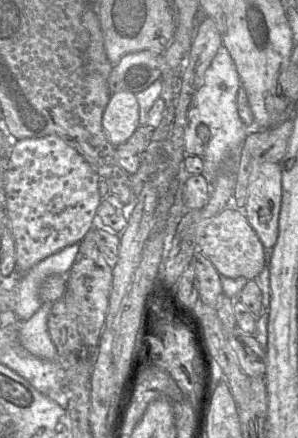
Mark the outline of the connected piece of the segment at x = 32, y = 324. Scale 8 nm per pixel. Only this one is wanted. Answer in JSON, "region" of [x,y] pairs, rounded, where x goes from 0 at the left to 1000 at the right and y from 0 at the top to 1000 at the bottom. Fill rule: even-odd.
{"region":[[[141,692],[131,708],[91,733],[64,737],[64,781],[107,811],[178,824],[191,799],[161,758],[158,733],[181,692]]]}

